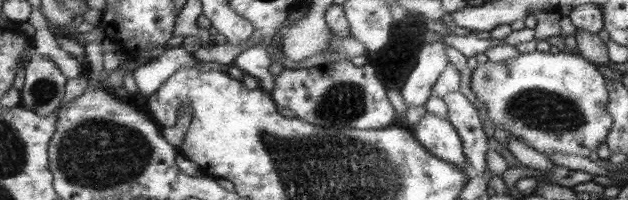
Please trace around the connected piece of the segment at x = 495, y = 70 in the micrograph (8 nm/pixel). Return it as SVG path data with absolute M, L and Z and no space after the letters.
M538 50L530 53L520 52L515 58L506 61L494 63L487 60L476 64L467 81L471 94L486 109L486 117L493 128L500 127L508 136L522 140L522 144L544 156L560 153L584 158L588 158L590 152L595 152L596 145L605 142L612 127L612 116L607 110L606 84L605 78L587 58L572 52L550 53Z

